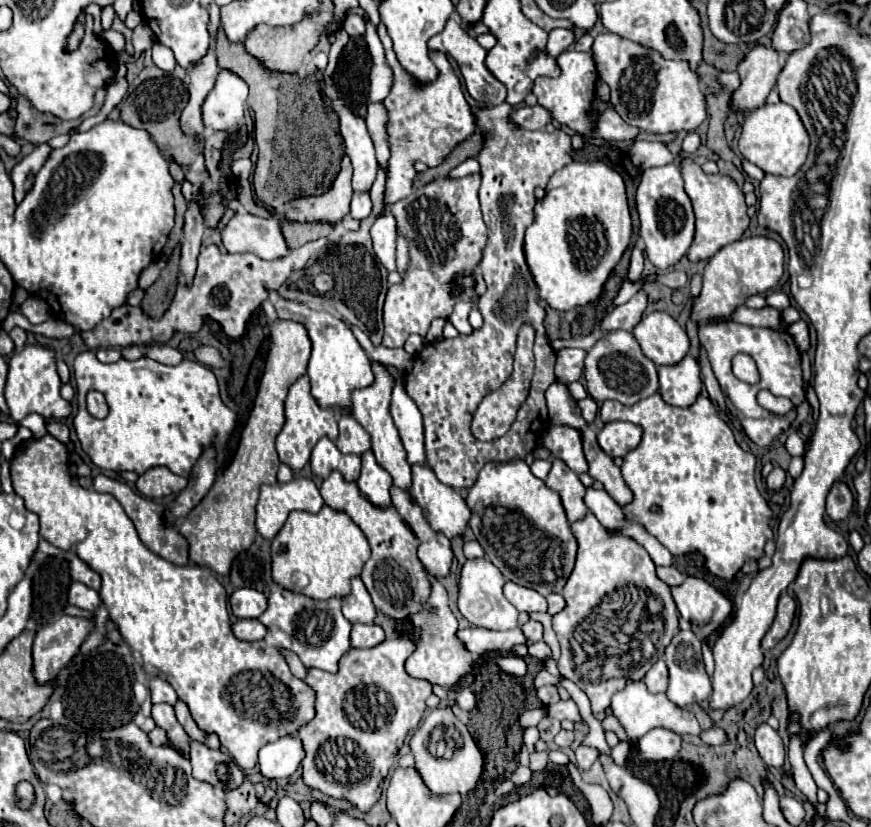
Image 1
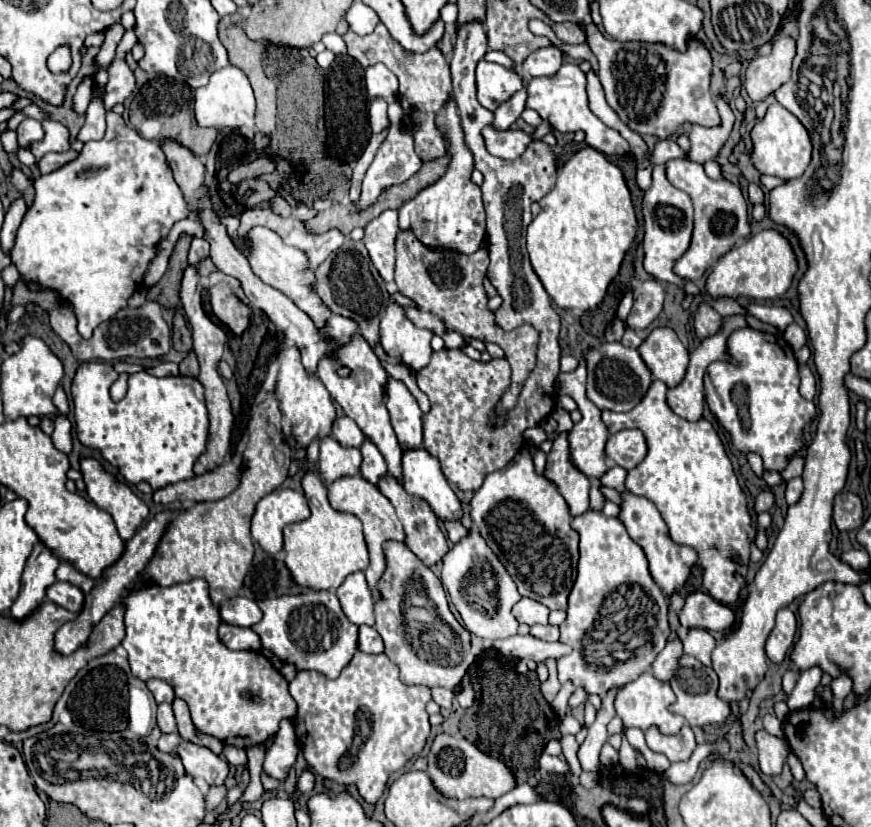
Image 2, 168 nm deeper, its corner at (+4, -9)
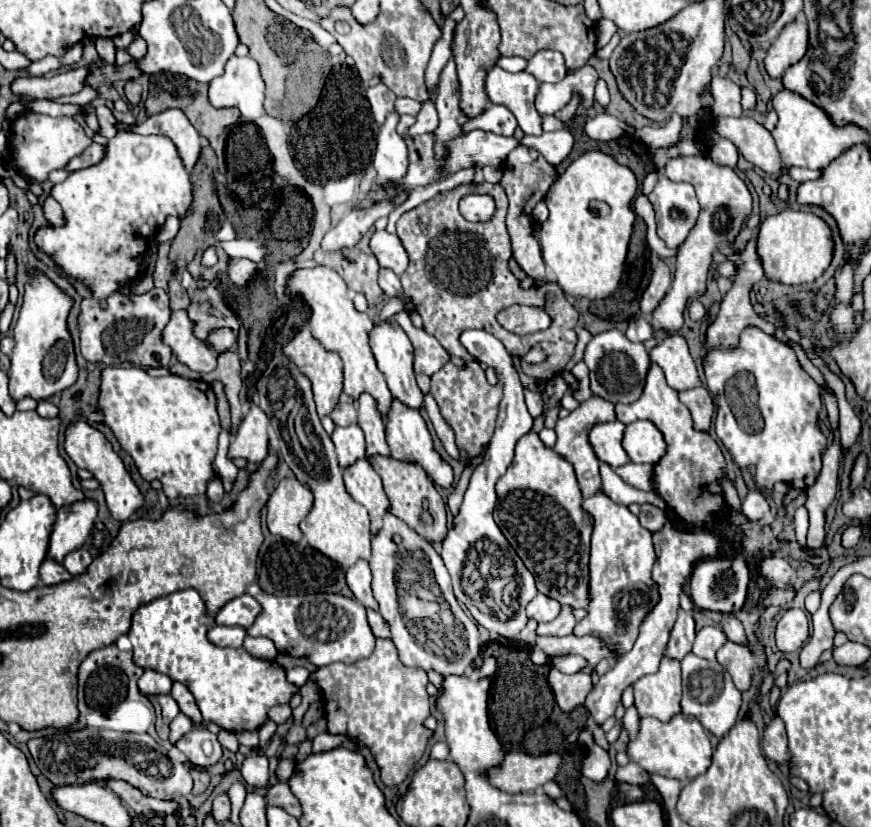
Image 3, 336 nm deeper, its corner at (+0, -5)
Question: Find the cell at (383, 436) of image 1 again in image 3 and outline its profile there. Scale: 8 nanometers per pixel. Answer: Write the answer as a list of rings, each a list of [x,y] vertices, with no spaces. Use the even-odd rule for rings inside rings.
[[[318,266],[312,270],[294,270],[288,280],[286,280],[286,290],[288,294],[298,294],[304,298],[304,302],[312,308],[312,316],[308,320],[308,326],[312,330],[312,336],[332,352],[338,352],[342,362],[344,362],[344,392],[350,394],[354,400],[362,392],[372,394],[376,400],[376,406],[382,416],[386,416],[390,404],[392,404],[392,394],[384,382],[384,374],[380,374],[376,360],[372,358],[372,350],[368,346],[368,332],[372,330],[372,320],[368,312],[358,312],[354,308],[354,302],[348,294],[346,282],[340,278],[338,272],[326,266]]]

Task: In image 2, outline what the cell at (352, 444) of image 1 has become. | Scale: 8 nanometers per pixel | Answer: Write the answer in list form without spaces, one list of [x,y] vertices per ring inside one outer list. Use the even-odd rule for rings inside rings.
[[[342,416],[342,418],[334,420],[332,438],[336,438],[340,442],[340,446],[352,446],[352,448],[360,448],[362,442],[364,442],[362,430],[348,416]]]

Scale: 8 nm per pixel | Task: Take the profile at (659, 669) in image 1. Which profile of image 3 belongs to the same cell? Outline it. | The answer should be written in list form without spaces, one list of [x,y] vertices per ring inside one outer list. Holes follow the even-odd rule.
[[[678,610],[678,620],[670,632],[670,640],[666,644],[666,656],[682,660],[690,650],[694,642],[694,618],[692,614]]]

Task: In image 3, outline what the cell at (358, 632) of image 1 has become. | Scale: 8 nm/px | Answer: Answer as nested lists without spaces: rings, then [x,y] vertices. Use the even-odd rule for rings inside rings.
[[[368,610],[368,622],[370,622],[370,628],[372,628],[372,632],[374,632],[376,638],[390,638],[390,626],[382,618],[380,612]]]

